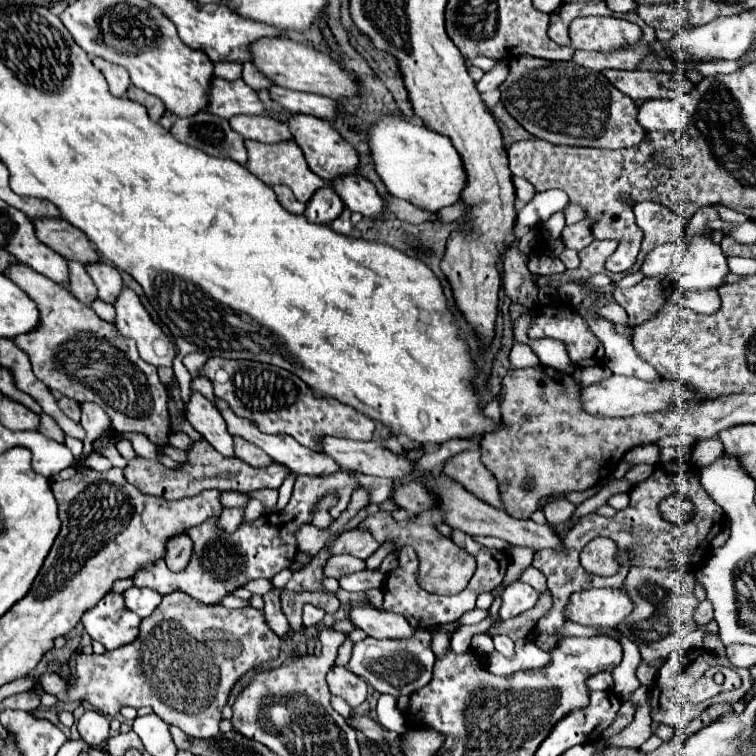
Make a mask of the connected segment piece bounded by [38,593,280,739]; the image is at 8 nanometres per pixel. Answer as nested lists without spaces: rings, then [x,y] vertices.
[[[168,593],[164,595],[162,603],[158,605],[158,609],[154,611],[152,617],[146,617],[140,625],[140,637],[134,641],[134,643],[128,643],[120,649],[114,649],[114,651],[106,651],[102,655],[84,655],[80,653],[78,659],[76,659],[76,673],[74,673],[74,681],[66,683],[58,673],[54,671],[46,671],[40,675],[40,685],[46,693],[58,697],[58,701],[82,701],[86,699],[94,711],[100,711],[102,715],[116,715],[120,711],[120,707],[124,705],[130,705],[130,707],[140,707],[140,705],[146,705],[146,707],[152,707],[154,713],[168,725],[176,725],[180,727],[186,735],[194,737],[194,739],[212,739],[214,735],[218,735],[218,723],[220,723],[220,711],[222,707],[226,705],[228,701],[228,693],[232,689],[232,685],[248,671],[254,671],[258,667],[262,667],[262,663],[270,661],[270,659],[276,659],[278,657],[278,651],[280,651],[280,637],[276,637],[268,625],[266,625],[266,619],[264,619],[264,611],[258,611],[254,607],[246,607],[246,609],[226,609],[224,605],[206,605],[206,603],[198,603],[196,599],[192,599],[190,595],[186,593]]]

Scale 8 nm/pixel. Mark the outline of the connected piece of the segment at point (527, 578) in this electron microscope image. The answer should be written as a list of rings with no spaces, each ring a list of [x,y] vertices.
[[[528,567],[528,569],[522,573],[520,581],[522,581],[522,583],[528,583],[530,587],[534,587],[538,593],[544,593],[544,591],[546,591],[546,577],[544,577],[538,569],[534,569],[534,567]]]

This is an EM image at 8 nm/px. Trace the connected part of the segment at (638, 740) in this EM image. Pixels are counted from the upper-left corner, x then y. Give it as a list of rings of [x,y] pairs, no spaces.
[[[642,685],[640,689],[636,689],[632,693],[630,701],[638,705],[636,717],[614,739],[608,739],[608,745],[616,745],[616,747],[622,747],[622,749],[640,749],[642,743],[650,739],[652,719],[650,719],[650,705],[648,705],[648,689]]]

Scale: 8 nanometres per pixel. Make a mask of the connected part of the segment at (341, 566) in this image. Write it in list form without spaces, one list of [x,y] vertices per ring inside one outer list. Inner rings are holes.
[[[334,555],[326,563],[326,575],[338,579],[340,575],[346,575],[346,573],[364,571],[364,567],[366,567],[366,563],[360,559],[352,559],[348,555]]]

